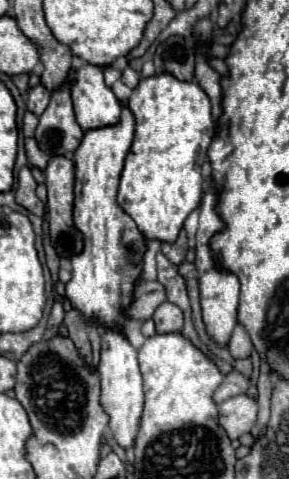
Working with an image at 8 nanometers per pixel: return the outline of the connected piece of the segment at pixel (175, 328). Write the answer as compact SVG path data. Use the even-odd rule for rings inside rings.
M164 302L156 308L154 316L152 316L154 324L156 324L156 334L170 334L170 332L180 332L182 330L182 310L172 304L172 302Z

